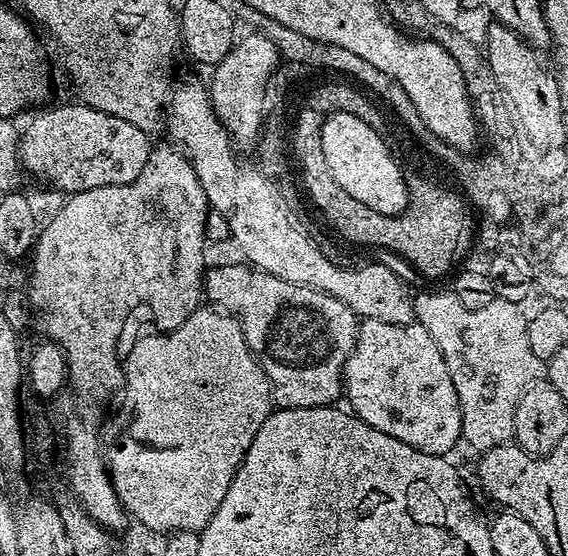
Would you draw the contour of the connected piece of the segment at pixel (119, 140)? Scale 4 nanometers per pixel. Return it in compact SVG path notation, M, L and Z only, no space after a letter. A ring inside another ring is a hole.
M84 103L63 105L50 113L41 113L23 133L23 163L37 177L50 181L65 195L91 191L99 187L112 185L130 185L140 181L150 168L153 157L154 138L139 127L127 123L127 119L115 119L115 115L107 115L98 109L91 109Z

